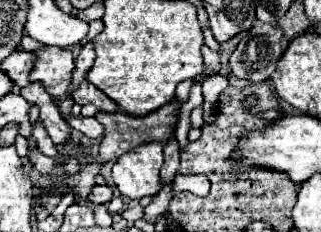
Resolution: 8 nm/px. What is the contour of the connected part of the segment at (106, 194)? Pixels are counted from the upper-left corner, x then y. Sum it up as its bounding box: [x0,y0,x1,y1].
[87,186,113,204]

